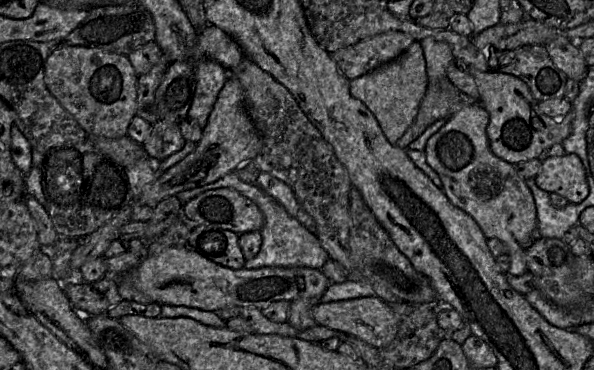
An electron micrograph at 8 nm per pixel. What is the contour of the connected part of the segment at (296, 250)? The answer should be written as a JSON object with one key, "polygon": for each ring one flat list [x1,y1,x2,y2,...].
{"polygon":[[235,171,226,174,213,183,181,191,175,196,177,196,182,204,185,204,205,191,224,187,232,188,251,199,264,214,265,222,260,230,263,237,262,246,259,253,253,259,246,260,245,268,307,267,321,269,328,259,330,259,327,251,322,247,315,234,311,233,296,218,291,216,275,198,263,191,257,184,249,184,242,181]]}

